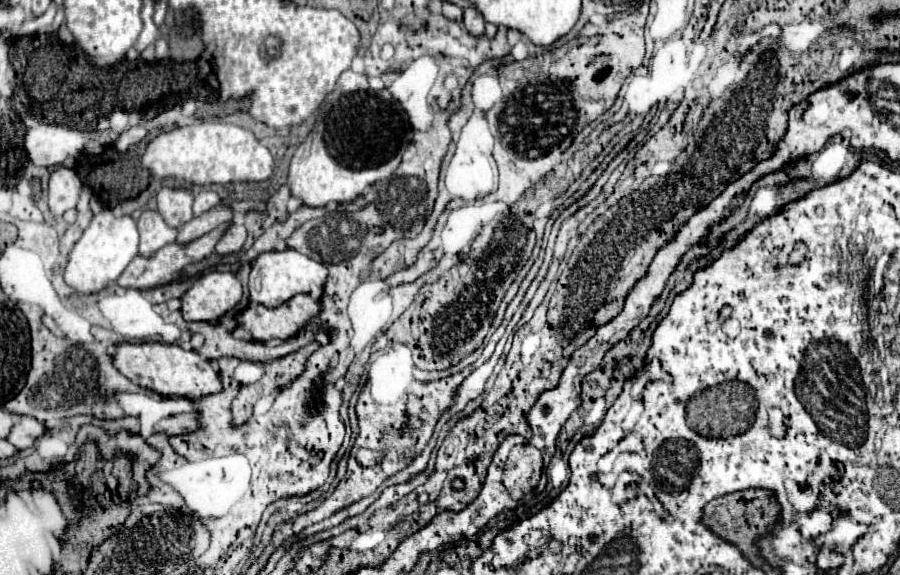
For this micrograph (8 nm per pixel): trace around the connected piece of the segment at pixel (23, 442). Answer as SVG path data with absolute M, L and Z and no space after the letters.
M21 416L21 420L13 426L11 434L7 436L7 440L17 448L17 450L27 450L27 448L33 448L35 440L39 436L43 436L47 432L45 424L35 420L35 418L29 418L29 416Z

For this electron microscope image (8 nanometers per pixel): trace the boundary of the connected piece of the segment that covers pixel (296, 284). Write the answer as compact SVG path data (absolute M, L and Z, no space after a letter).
M297 250L283 252L265 252L253 262L253 270L249 274L249 292L251 300L263 304L267 308L277 308L295 294L309 294L311 288L323 288L327 280L327 266L311 260L309 256L299 254Z

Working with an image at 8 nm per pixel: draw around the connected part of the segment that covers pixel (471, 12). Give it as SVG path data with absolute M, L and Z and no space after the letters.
M467 8L467 10L465 10L465 14L463 14L463 24L465 24L467 32L473 34L473 36L477 36L477 38L485 34L485 20L483 20L483 16L481 16L475 8Z

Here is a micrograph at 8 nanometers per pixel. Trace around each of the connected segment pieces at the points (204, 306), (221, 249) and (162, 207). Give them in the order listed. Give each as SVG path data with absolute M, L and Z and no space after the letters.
M213 270L199 276L181 298L181 314L187 322L217 324L225 312L237 308L241 296L243 288L235 274Z
M233 224L231 230L219 240L215 252L221 254L221 256L239 252L239 250L243 250L245 240L247 240L247 230L245 230L245 226L243 226L243 224Z
M163 188L157 194L157 204L159 204L159 214L165 218L165 224L171 228L179 228L181 224L193 218L191 214L193 194L189 190Z

